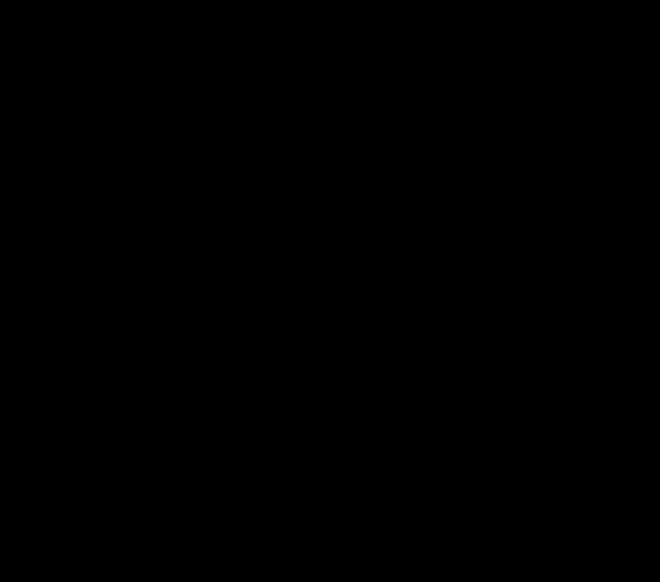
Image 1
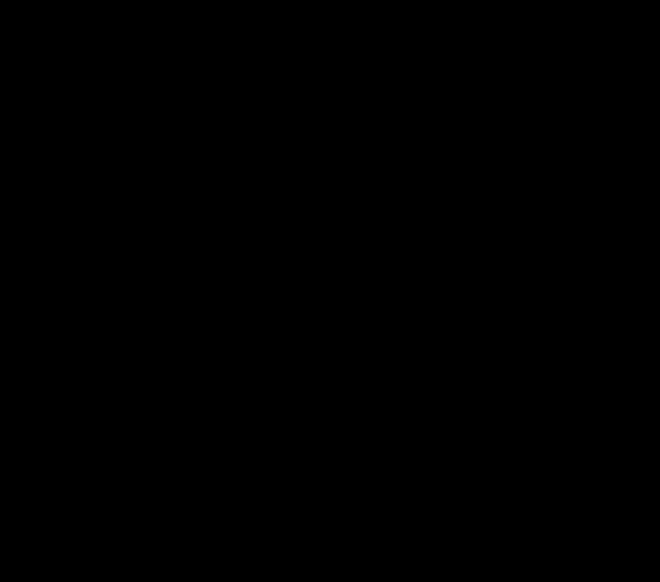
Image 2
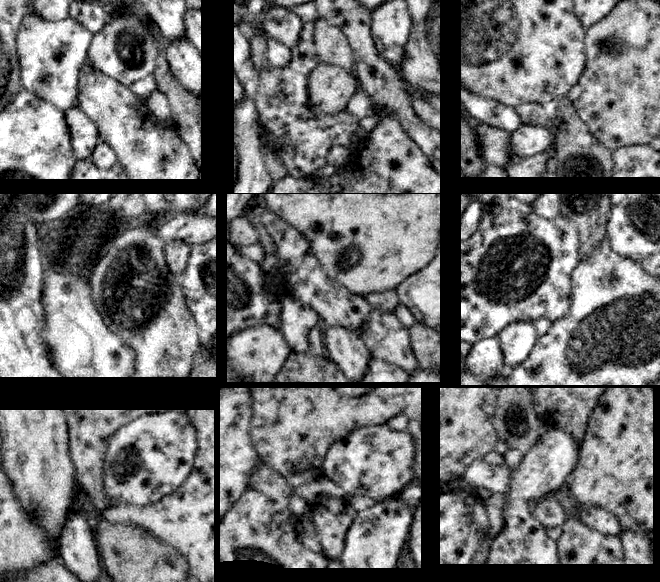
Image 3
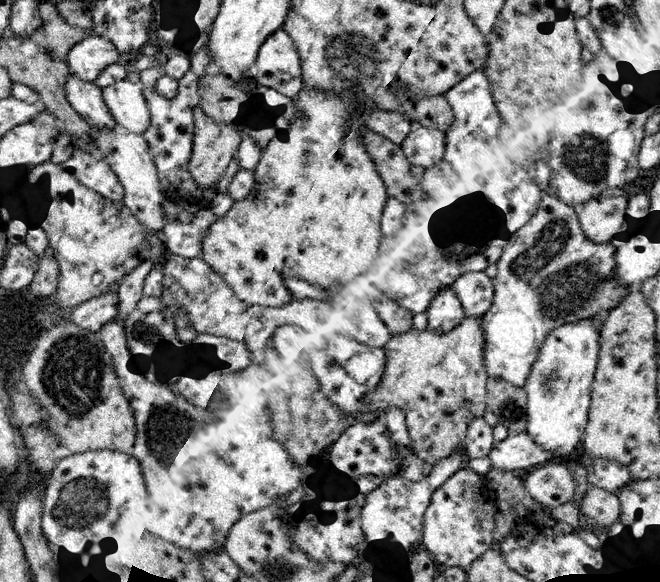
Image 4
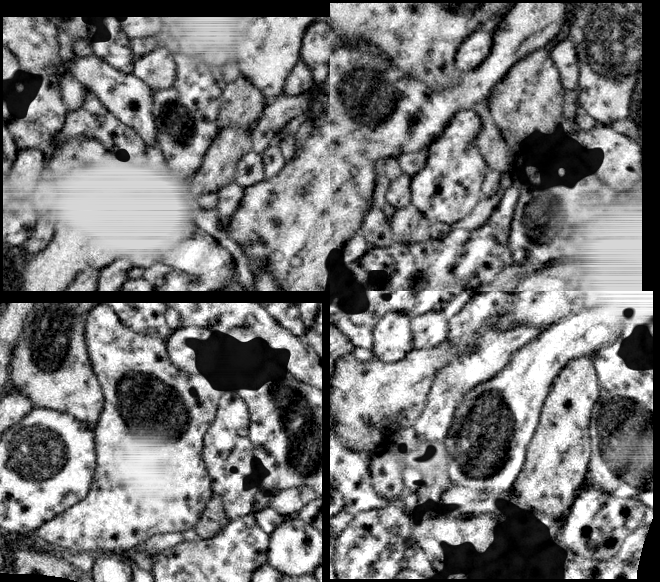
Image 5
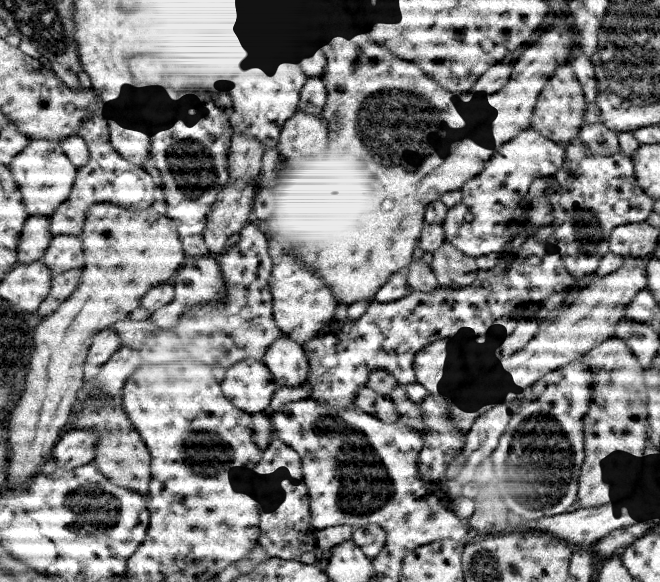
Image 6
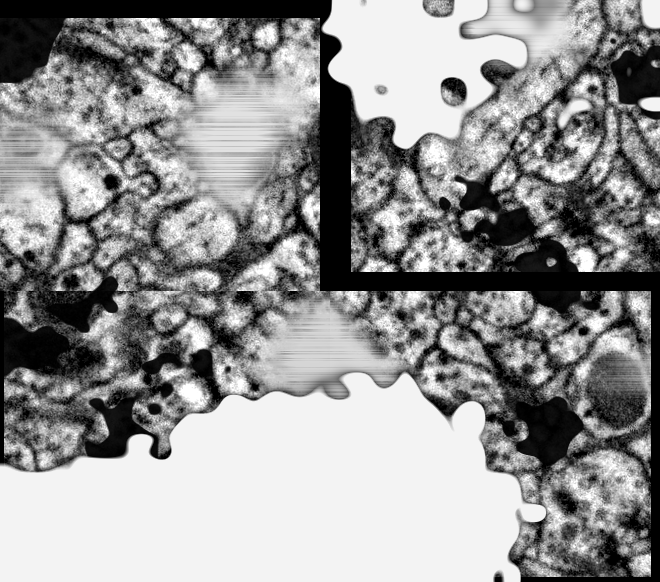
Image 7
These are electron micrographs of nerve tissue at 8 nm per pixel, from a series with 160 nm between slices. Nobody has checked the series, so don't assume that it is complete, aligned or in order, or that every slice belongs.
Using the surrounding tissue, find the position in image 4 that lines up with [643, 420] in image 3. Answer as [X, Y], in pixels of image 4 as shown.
[633, 383]

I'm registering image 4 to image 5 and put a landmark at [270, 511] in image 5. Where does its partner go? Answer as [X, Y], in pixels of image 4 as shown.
[356, 471]

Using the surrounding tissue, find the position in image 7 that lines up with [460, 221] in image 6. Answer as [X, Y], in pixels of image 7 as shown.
[542, 142]

